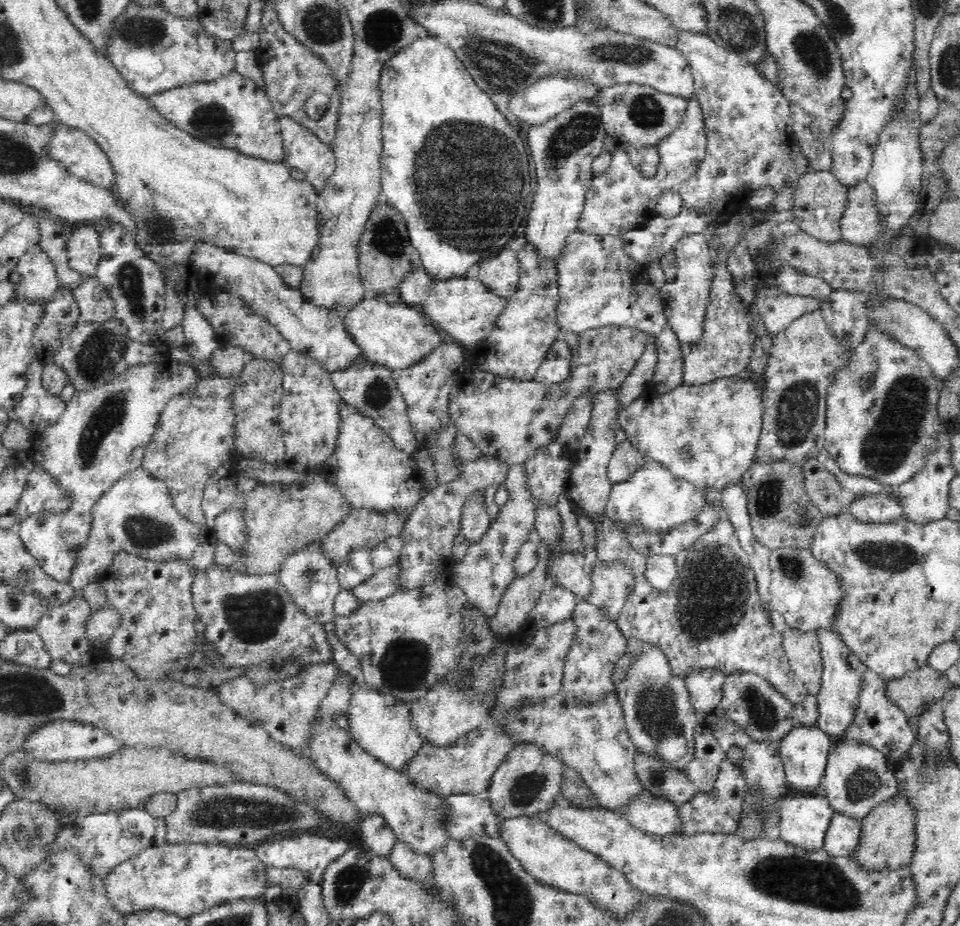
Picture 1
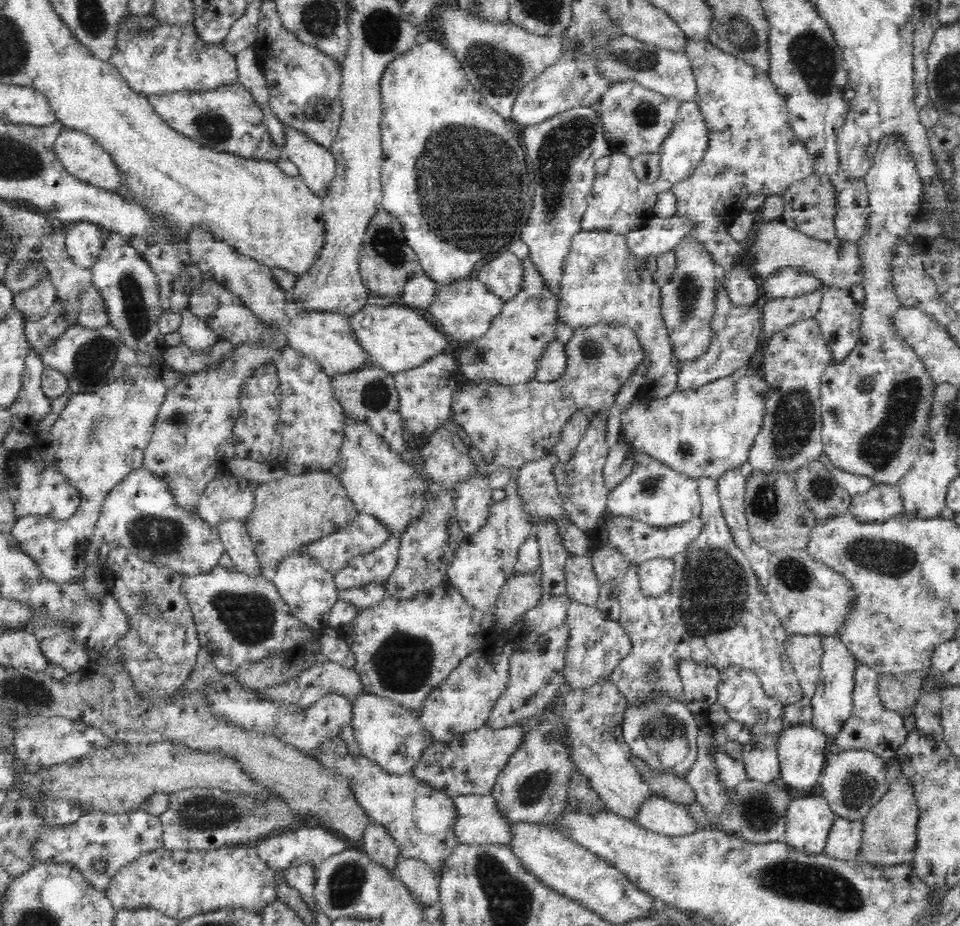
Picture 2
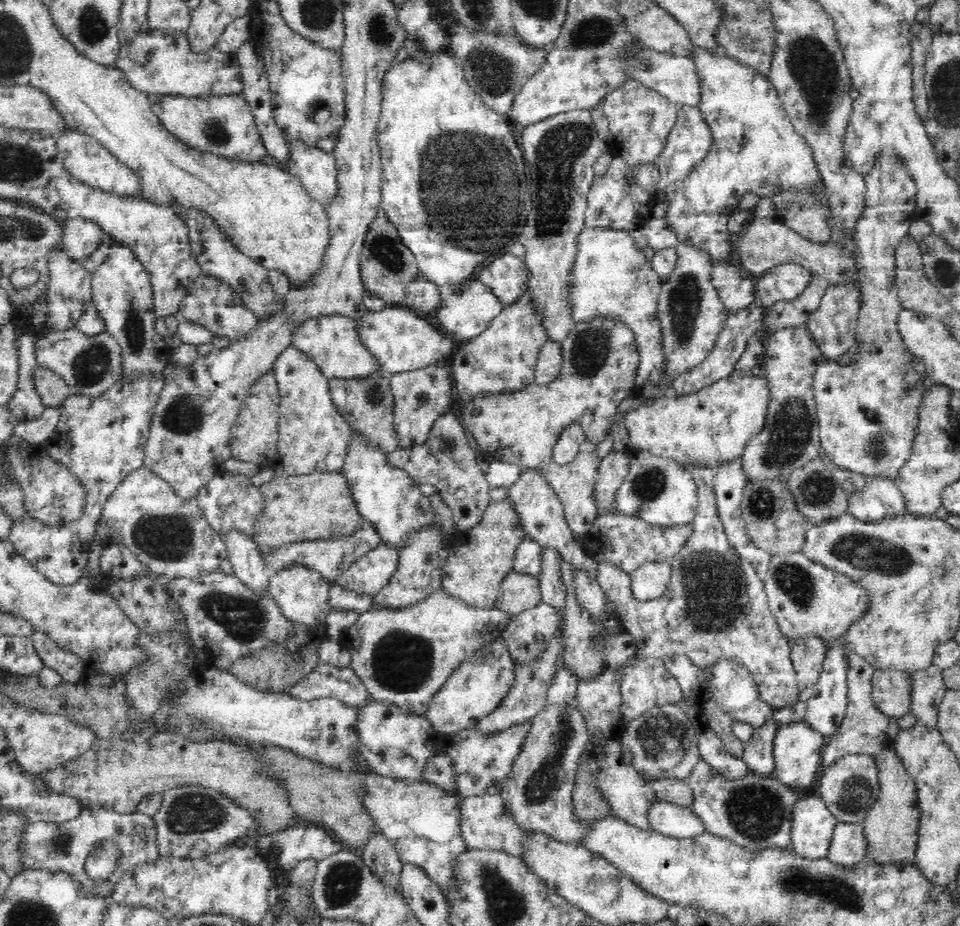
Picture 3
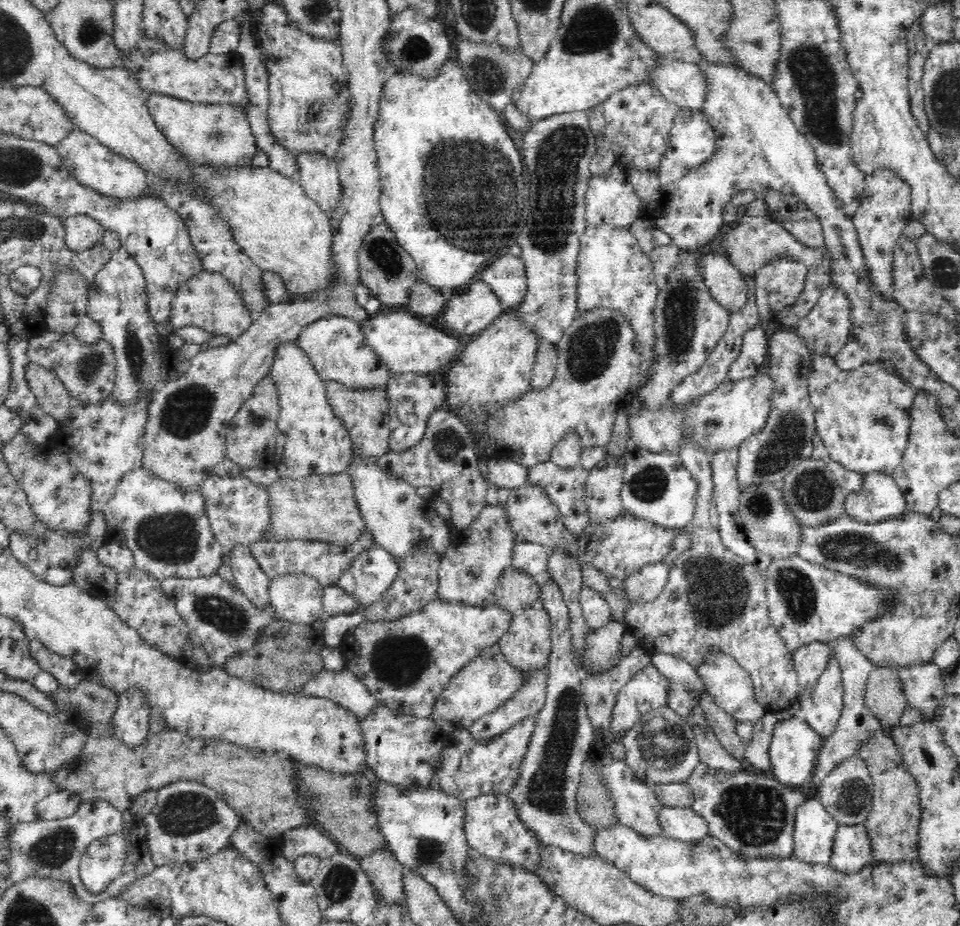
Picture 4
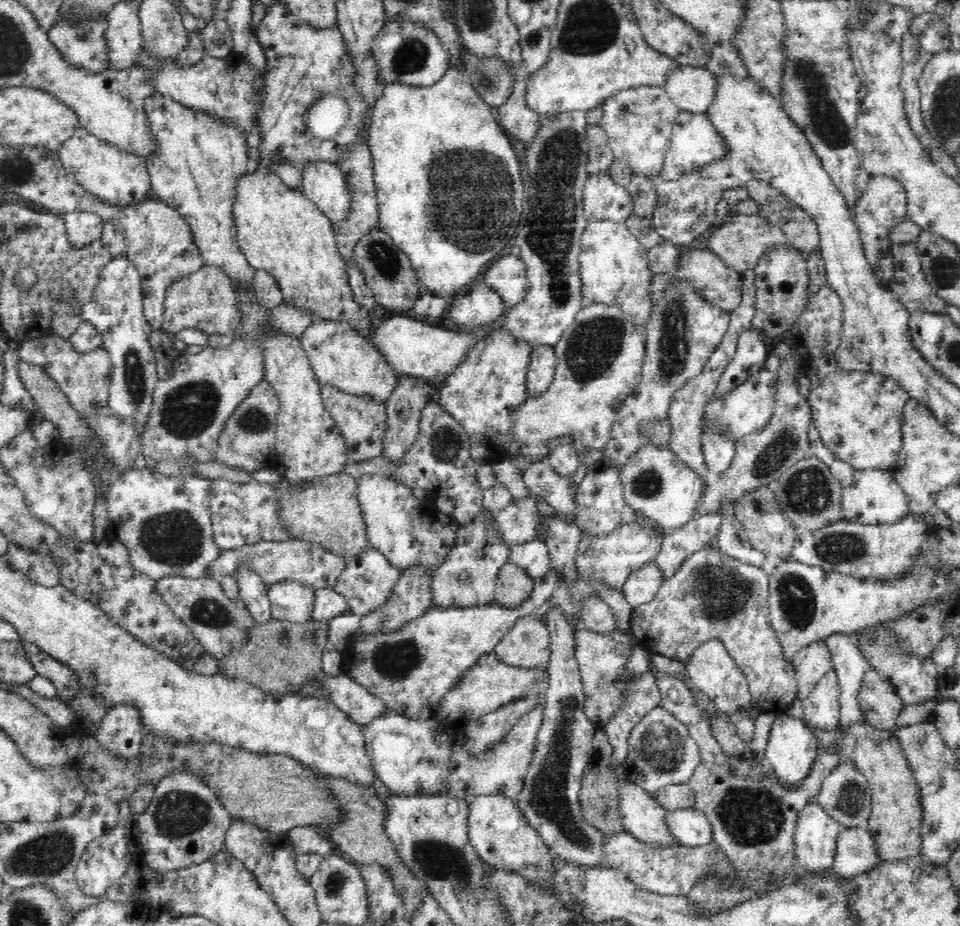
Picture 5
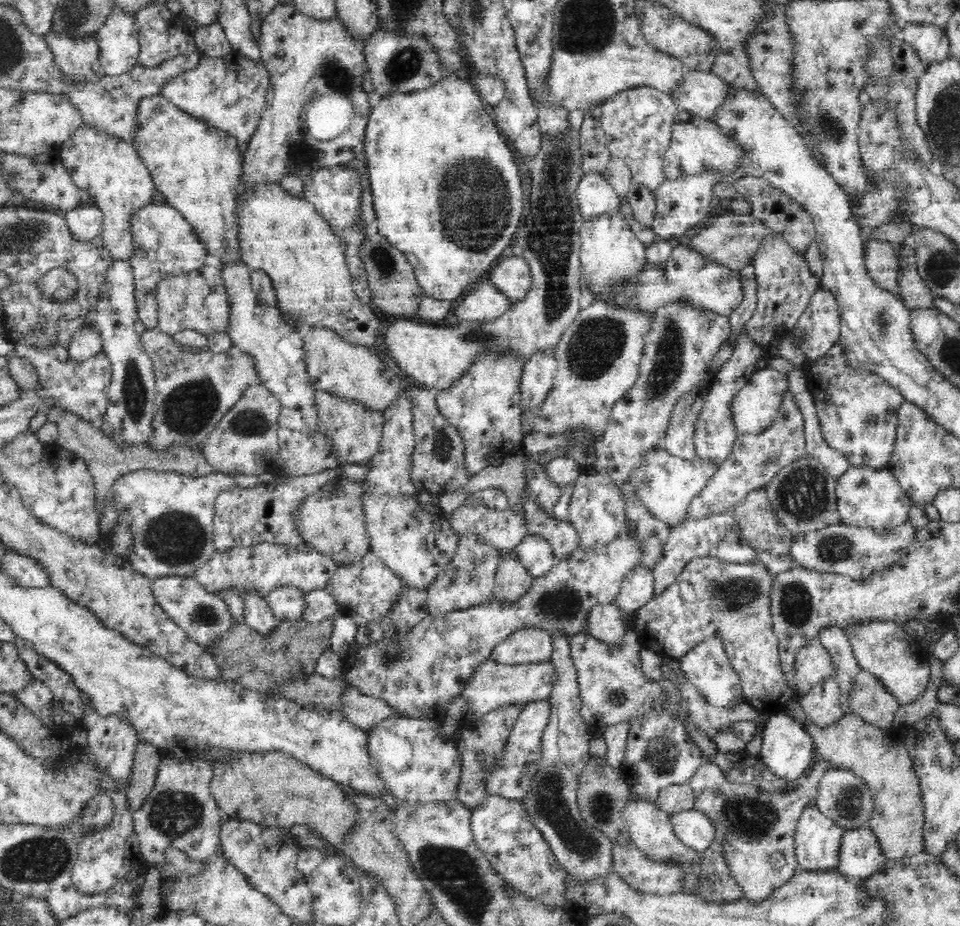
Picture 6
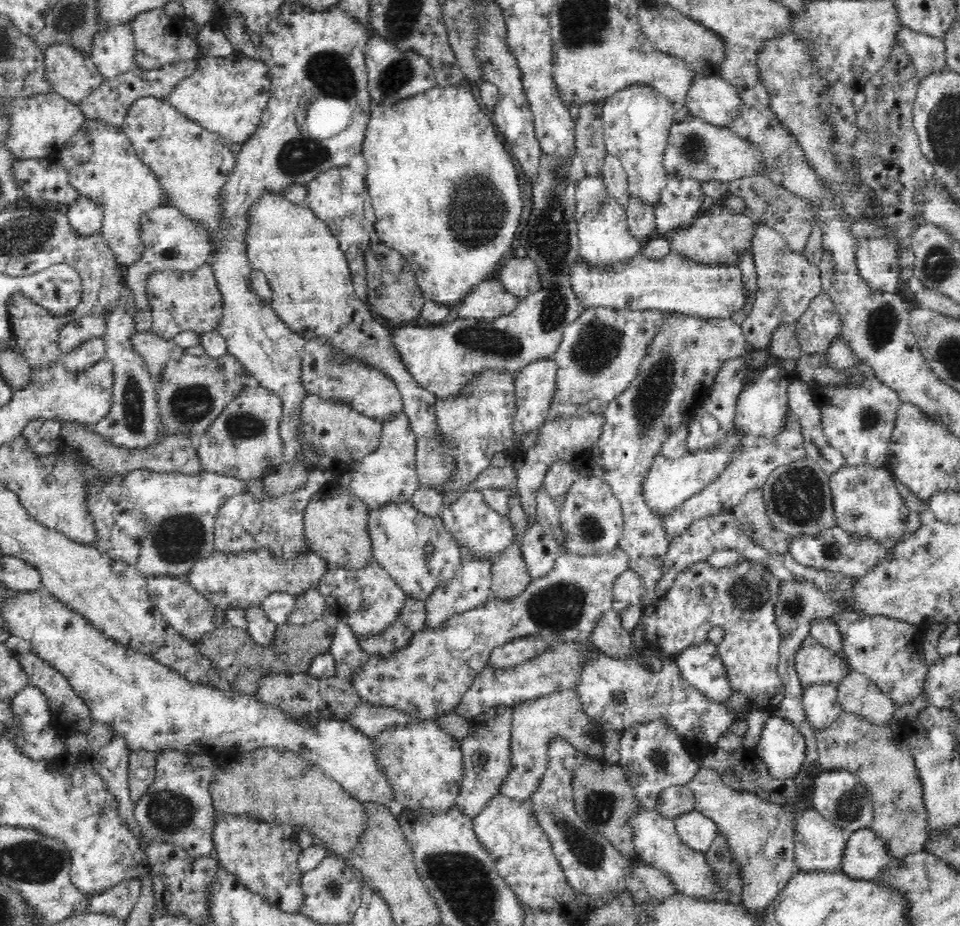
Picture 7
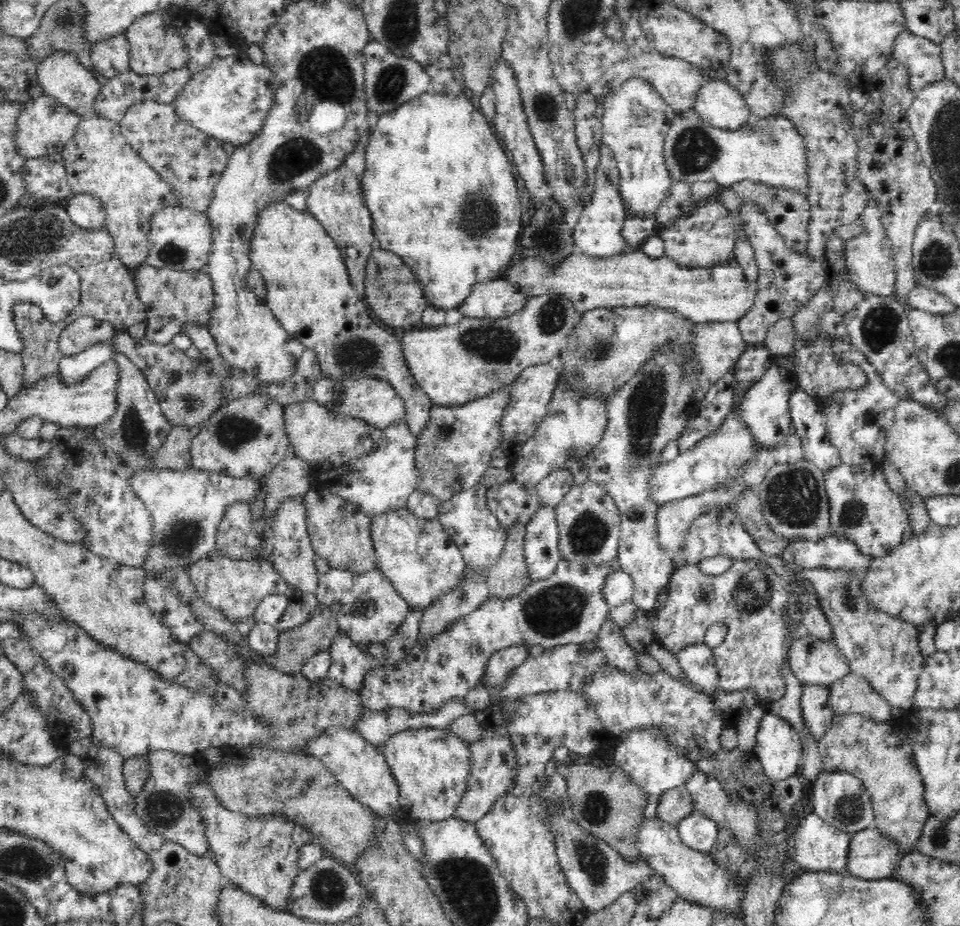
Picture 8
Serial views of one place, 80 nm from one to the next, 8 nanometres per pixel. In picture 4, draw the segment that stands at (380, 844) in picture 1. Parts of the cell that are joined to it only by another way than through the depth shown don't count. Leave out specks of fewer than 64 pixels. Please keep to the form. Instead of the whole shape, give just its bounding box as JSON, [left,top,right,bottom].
[359,845,406,908]

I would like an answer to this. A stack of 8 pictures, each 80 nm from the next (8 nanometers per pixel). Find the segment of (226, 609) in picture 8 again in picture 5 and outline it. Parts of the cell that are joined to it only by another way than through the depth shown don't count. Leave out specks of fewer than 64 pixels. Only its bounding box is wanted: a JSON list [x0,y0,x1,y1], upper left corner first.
[208,539,348,588]

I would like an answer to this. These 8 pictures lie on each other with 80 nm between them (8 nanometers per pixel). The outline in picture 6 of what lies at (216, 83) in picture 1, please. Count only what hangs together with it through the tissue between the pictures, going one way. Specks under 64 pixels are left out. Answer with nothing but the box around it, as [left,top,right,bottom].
[135,94,245,266]

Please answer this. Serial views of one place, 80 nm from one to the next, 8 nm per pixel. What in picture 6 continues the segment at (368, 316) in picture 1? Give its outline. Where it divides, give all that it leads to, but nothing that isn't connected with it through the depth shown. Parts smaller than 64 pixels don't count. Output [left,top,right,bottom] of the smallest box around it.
[383,110,585,392]

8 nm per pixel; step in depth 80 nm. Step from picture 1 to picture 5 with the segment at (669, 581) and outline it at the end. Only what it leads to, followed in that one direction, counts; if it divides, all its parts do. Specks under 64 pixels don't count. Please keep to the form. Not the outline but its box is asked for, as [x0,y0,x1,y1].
[622,561,664,608]

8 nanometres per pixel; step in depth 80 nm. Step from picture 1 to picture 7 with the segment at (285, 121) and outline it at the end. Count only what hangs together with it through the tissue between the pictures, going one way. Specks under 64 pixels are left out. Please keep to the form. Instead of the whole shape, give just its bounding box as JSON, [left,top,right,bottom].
[304,165,376,303]

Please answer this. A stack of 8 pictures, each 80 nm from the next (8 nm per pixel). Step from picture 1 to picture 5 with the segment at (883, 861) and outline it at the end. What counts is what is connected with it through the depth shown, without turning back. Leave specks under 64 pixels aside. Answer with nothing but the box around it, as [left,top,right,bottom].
[810,725,923,861]

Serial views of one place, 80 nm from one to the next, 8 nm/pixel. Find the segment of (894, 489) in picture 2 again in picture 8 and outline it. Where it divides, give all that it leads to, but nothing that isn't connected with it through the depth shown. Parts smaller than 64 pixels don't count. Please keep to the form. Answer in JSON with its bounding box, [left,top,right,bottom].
[824,463,910,558]

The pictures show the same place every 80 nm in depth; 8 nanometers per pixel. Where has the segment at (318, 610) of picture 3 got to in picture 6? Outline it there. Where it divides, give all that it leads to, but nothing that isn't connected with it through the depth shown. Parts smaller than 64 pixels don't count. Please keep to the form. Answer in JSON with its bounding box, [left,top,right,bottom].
[266,586,306,622]

